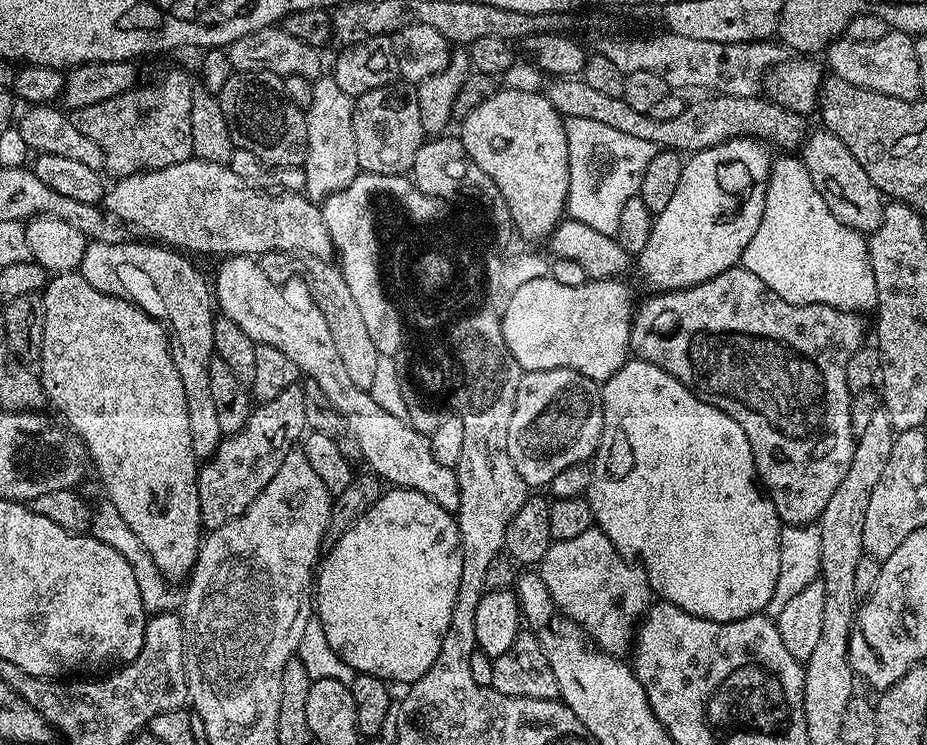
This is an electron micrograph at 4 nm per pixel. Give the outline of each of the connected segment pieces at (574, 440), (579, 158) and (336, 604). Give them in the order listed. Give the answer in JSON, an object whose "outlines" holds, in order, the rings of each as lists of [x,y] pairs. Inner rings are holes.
{"outlines":[[[[569,368],[524,372],[518,382],[518,394],[514,402],[514,414],[510,414],[510,434],[508,435],[508,453],[510,462],[522,474],[530,486],[536,484],[551,485],[554,474],[566,470],[566,466],[591,461],[600,445],[602,434],[602,398],[601,385]]],[[[567,118],[564,129],[570,166],[567,215],[590,226],[590,230],[598,230],[598,234],[615,236],[622,206],[639,193],[642,174],[646,174],[646,166],[650,166],[650,158],[656,156],[658,149],[646,138],[633,138],[590,118]]],[[[392,486],[381,491],[378,502],[374,502],[374,506],[370,506],[370,510],[366,510],[366,514],[362,514],[358,518],[358,522],[354,522],[354,526],[350,526],[343,532],[339,540],[331,545],[332,549],[330,549],[331,547],[327,549],[314,576],[314,612],[322,622],[326,642],[330,642],[333,650],[358,674],[365,672],[371,676],[379,676],[385,682],[397,680],[398,683],[404,684],[403,686],[410,686],[418,678],[422,678],[422,674],[426,674],[426,670],[430,670],[430,666],[434,666],[434,658],[438,658],[440,653],[444,635],[450,626],[456,595],[460,589],[460,575],[464,561],[460,529],[457,517],[453,513],[447,512],[442,506],[438,506],[438,502],[426,498],[426,494],[418,494],[418,490],[413,488]]]]}

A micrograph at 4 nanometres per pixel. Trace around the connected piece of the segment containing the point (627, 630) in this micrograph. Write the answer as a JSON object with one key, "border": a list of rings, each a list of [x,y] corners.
{"border":[[[593,526],[578,538],[552,543],[538,565],[538,574],[552,603],[599,651],[620,658],[633,647],[634,625],[654,600],[652,585],[643,567],[623,556],[599,528]]]}

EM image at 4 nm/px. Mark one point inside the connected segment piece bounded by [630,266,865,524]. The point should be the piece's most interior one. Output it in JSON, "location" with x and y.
{"location":[777,368]}

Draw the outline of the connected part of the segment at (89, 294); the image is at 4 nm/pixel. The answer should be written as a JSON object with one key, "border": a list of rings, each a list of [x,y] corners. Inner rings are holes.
{"border":[[[79,271],[53,275],[42,289],[42,299],[44,301],[44,333],[38,361],[38,375],[40,385],[44,387],[47,403],[53,404],[68,419],[67,427],[88,447],[91,467],[95,475],[96,472],[100,475],[100,480],[104,483],[105,490],[108,491],[107,503],[118,506],[118,514],[122,514],[126,526],[134,530],[138,542],[142,542],[142,546],[150,554],[154,566],[158,566],[164,579],[169,582],[187,581],[192,574],[192,568],[196,565],[202,543],[198,486],[196,485],[198,461],[190,446],[190,418],[186,414],[186,390],[182,390],[182,378],[178,378],[178,366],[174,366],[172,361],[168,335],[165,334],[164,327],[154,318],[147,316],[141,308],[137,308],[132,301],[122,300],[118,296],[107,296],[94,290],[94,286],[90,286],[90,282],[86,282],[86,278],[81,276]]]}

